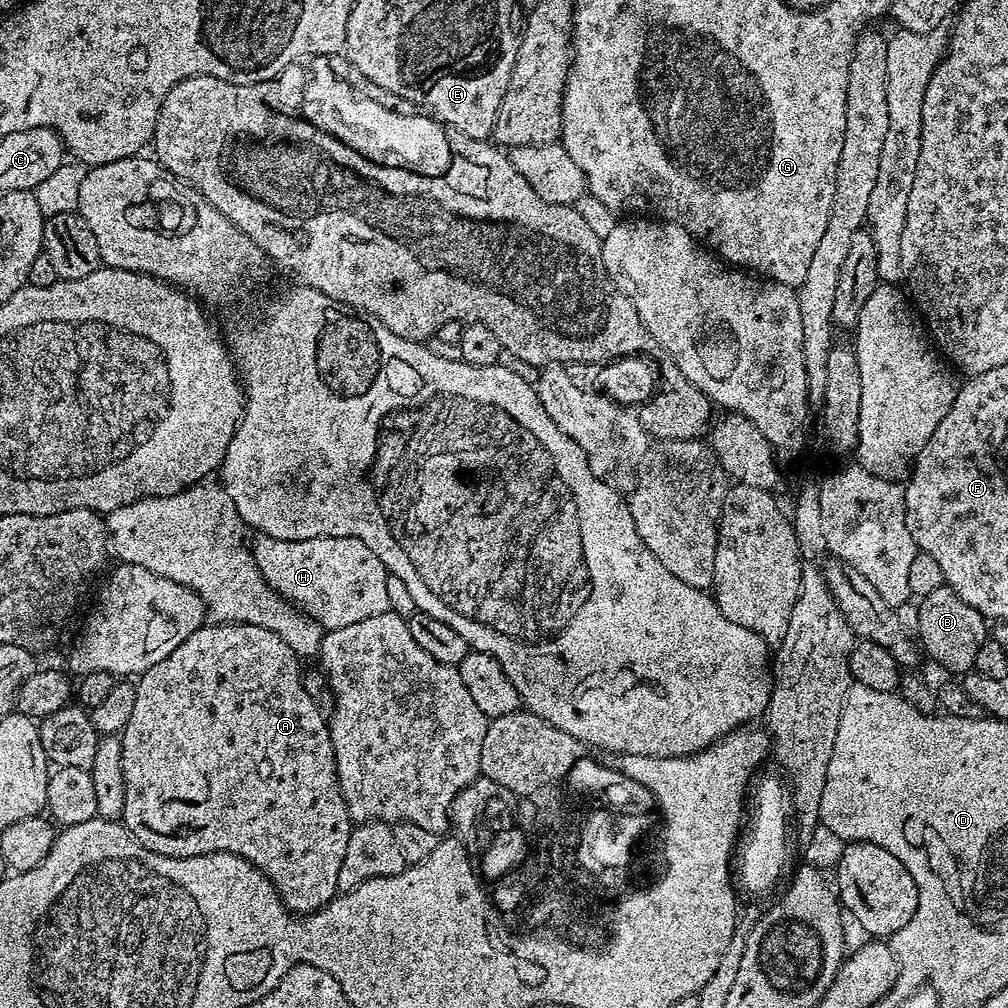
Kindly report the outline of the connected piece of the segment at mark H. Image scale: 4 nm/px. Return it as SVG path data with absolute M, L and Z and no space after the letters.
M261 532L251 537L252 557L269 586L278 595L296 605L300 611L318 621L325 630L352 626L362 618L372 618L389 611L386 598L386 578L390 574L384 563L362 542L353 536L319 536L298 542L286 542L282 538L270 538Z

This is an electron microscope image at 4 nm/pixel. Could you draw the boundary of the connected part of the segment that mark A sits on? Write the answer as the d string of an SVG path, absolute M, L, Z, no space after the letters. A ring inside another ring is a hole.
M205 623L191 632L162 662L150 666L150 670L140 673L135 681L134 710L126 722L123 732L119 733L122 746L122 778L126 786L126 802L122 823L128 833L146 850L163 856L204 856L208 852L229 852L253 864L275 886L280 901L293 914L311 914L326 907L335 900L338 893L338 869L346 854L346 845L354 821L348 816L348 807L342 798L342 790L336 773L334 748L328 733L325 713L320 713L317 697L309 695L304 688L304 676L300 672L301 661L270 630L249 624Z

